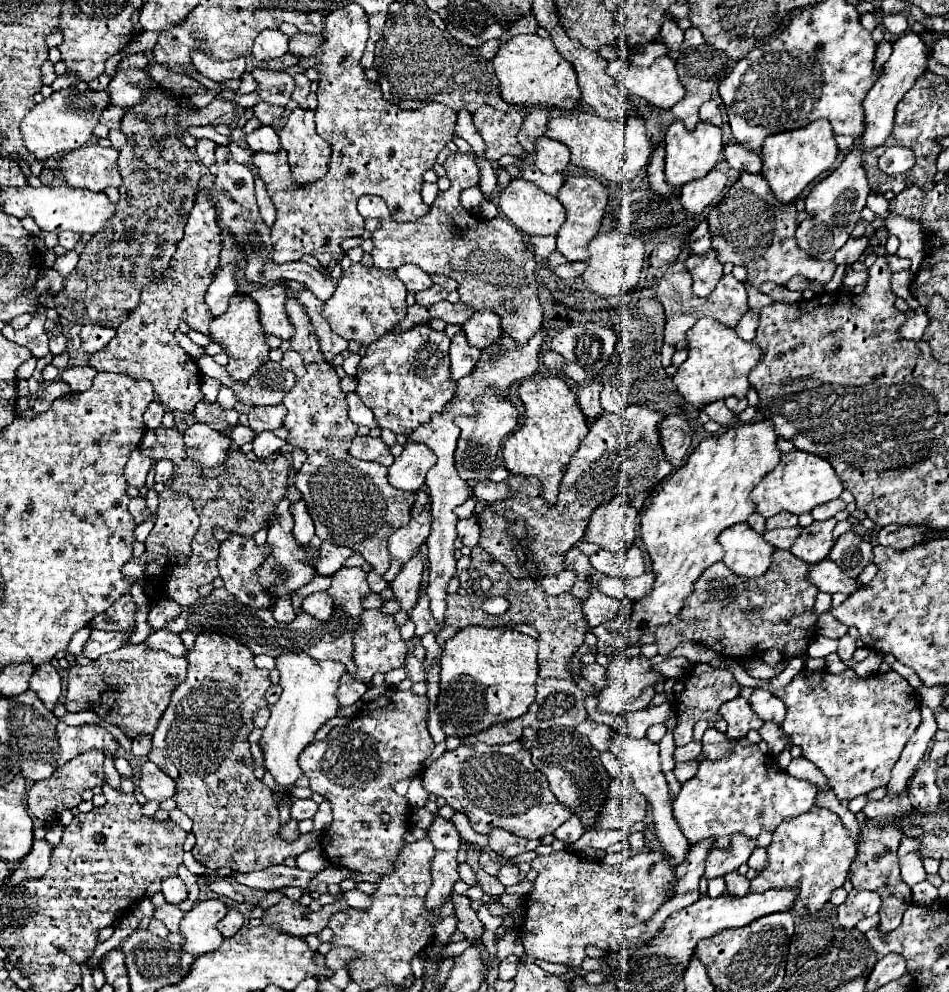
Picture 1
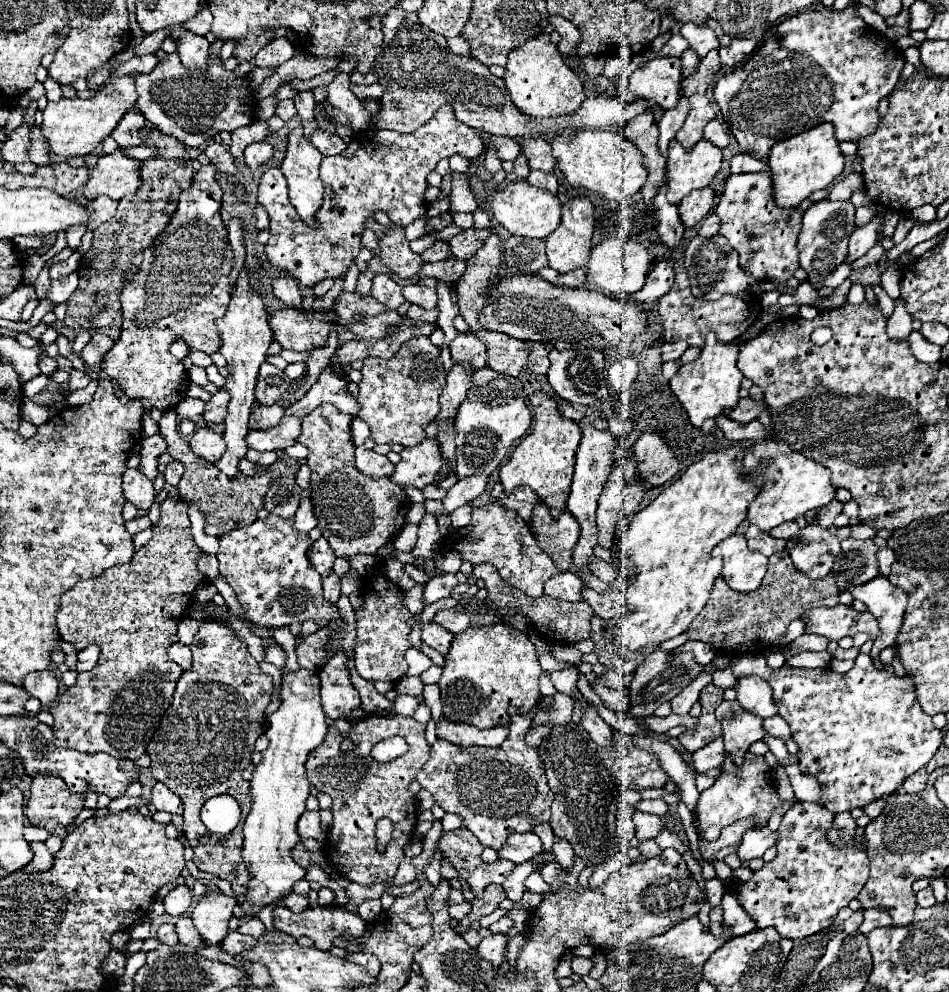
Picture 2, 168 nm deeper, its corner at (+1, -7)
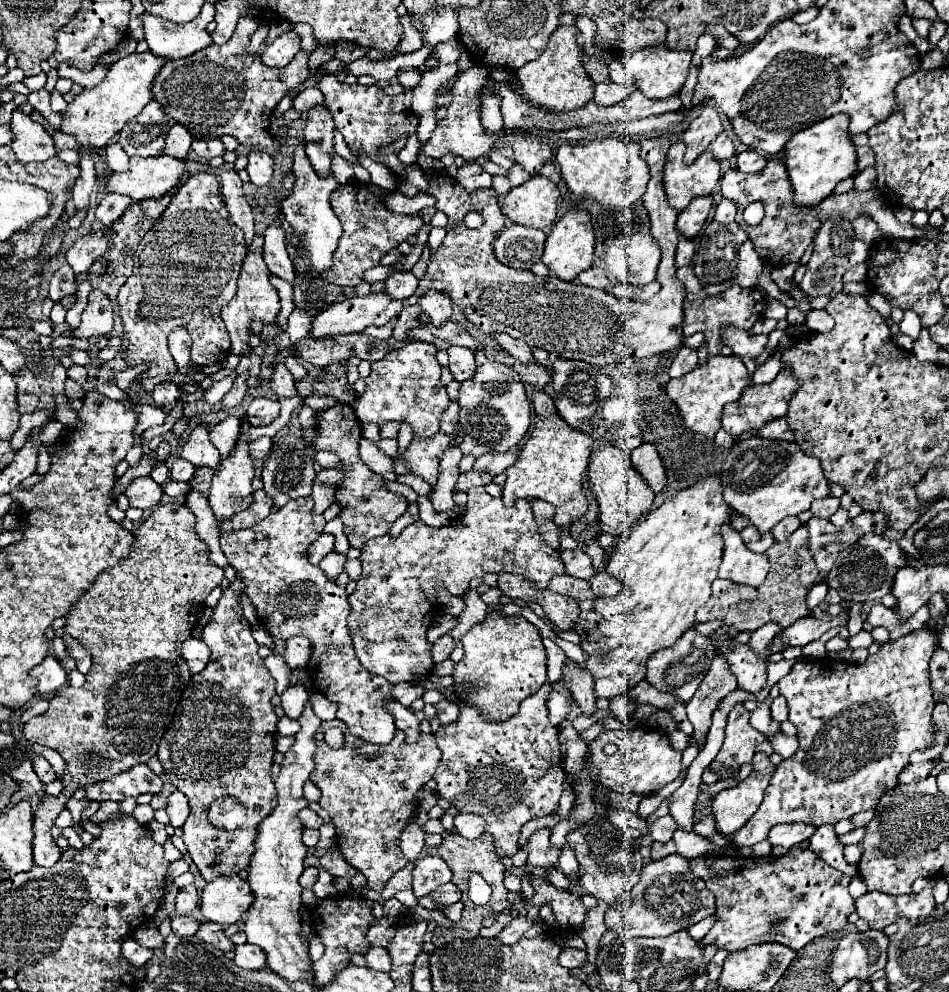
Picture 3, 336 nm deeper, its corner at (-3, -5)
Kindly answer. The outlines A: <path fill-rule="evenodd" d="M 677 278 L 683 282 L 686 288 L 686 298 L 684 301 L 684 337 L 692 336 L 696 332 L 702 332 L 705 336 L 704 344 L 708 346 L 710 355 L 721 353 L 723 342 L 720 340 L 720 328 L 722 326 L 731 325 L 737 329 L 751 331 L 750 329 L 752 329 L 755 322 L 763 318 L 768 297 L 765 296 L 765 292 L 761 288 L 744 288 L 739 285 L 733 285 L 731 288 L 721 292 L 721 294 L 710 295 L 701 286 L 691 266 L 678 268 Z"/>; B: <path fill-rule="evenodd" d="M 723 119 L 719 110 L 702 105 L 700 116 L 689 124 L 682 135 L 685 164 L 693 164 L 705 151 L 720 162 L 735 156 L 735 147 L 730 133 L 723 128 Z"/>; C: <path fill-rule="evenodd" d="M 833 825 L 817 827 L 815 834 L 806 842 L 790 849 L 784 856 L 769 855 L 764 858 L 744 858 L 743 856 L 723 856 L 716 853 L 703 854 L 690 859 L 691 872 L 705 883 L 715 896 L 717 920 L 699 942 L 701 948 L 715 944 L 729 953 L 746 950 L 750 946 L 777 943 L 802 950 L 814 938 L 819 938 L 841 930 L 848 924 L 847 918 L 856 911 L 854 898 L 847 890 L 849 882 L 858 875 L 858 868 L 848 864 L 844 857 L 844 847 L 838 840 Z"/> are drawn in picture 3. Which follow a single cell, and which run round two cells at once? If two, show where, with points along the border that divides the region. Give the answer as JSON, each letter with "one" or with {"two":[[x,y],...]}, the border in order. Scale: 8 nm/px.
{"A":"one","B":{"two":[[723,128],[706,148],[707,150]]},"C":{"two":[[796,846],[812,851],[826,863],[850,877]]}}

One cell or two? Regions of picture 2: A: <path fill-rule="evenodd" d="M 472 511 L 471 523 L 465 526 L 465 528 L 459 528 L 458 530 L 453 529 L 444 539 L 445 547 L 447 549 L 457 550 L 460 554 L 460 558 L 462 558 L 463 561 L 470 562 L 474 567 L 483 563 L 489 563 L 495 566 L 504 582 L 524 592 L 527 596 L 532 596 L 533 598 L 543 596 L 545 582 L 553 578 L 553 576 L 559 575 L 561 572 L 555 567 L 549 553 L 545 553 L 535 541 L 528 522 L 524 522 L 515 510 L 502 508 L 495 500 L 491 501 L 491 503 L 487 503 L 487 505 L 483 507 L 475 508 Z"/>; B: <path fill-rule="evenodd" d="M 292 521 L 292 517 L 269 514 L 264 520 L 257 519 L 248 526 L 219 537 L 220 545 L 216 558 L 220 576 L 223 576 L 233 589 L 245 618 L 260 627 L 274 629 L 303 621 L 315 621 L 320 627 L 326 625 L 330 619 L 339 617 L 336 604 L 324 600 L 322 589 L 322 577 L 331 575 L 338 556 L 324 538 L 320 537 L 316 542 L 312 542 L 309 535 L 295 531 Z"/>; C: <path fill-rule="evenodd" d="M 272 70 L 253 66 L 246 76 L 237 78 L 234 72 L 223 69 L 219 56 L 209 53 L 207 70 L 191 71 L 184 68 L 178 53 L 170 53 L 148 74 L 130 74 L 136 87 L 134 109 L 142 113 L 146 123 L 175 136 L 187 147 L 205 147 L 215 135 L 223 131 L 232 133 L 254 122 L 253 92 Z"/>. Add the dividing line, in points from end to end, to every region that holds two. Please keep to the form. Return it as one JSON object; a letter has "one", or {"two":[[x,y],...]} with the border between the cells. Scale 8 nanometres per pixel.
{"A":"one","B":{"two":[[313,542],[307,553],[308,560],[321,577]]},"C":"one"}

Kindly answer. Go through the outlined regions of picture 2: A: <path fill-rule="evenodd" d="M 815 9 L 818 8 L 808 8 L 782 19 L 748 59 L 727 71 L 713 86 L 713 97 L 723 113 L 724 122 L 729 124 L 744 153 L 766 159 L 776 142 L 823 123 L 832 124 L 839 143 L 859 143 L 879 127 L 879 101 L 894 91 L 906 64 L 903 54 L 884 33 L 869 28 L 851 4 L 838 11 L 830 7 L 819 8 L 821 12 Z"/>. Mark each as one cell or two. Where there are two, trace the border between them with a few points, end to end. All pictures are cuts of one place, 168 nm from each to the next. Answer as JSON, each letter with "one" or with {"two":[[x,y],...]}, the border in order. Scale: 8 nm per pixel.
{"A":"one"}

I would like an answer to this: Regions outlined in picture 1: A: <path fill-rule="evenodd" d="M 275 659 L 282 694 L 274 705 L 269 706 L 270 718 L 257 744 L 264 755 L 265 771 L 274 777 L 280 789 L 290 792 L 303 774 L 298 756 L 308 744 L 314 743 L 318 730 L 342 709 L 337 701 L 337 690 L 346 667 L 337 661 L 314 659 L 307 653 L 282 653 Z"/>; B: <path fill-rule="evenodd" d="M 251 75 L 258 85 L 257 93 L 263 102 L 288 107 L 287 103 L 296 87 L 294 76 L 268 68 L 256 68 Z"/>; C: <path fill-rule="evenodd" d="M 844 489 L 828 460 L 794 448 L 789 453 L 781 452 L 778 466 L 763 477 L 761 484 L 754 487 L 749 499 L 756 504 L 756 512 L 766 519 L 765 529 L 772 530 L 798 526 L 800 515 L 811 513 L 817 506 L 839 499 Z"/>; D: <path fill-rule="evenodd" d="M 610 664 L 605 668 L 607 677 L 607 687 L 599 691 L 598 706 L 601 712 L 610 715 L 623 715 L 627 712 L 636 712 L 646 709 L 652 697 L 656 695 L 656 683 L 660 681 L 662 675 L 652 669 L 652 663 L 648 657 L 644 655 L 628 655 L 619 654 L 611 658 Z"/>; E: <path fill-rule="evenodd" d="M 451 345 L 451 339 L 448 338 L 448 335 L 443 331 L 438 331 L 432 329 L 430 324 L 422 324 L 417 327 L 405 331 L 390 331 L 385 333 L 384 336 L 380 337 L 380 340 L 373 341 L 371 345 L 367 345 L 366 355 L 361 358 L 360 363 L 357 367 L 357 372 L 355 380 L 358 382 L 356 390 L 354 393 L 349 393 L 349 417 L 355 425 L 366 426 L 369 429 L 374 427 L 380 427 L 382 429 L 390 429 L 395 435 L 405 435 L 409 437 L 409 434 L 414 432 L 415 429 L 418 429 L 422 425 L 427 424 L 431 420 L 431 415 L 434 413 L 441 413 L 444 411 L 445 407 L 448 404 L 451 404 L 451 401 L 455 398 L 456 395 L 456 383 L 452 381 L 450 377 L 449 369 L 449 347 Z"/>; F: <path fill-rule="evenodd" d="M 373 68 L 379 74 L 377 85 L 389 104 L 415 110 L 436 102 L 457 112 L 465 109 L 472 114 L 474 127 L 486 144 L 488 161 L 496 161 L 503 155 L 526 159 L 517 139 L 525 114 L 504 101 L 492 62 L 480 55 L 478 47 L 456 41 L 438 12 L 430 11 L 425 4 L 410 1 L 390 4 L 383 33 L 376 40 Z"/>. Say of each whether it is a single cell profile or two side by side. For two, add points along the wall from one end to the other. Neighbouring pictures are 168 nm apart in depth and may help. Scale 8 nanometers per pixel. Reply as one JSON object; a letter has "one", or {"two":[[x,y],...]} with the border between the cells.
{"A":"one","B":"one","C":{"two":[[799,515],[793,512],[780,511],[766,519]]},"D":"one","E":{"two":[[355,392],[359,400],[371,411],[377,426]]},"F":{"two":[[513,106],[505,112],[498,111],[488,104],[484,104],[472,116]]}}

